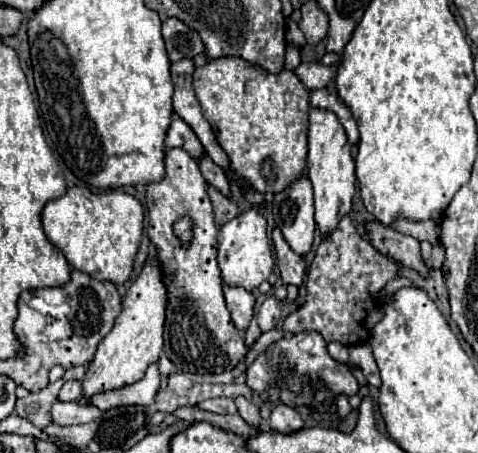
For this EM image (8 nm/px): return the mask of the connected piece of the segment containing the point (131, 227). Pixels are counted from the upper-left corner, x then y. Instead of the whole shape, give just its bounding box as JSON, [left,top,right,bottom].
[42,187,144,285]

